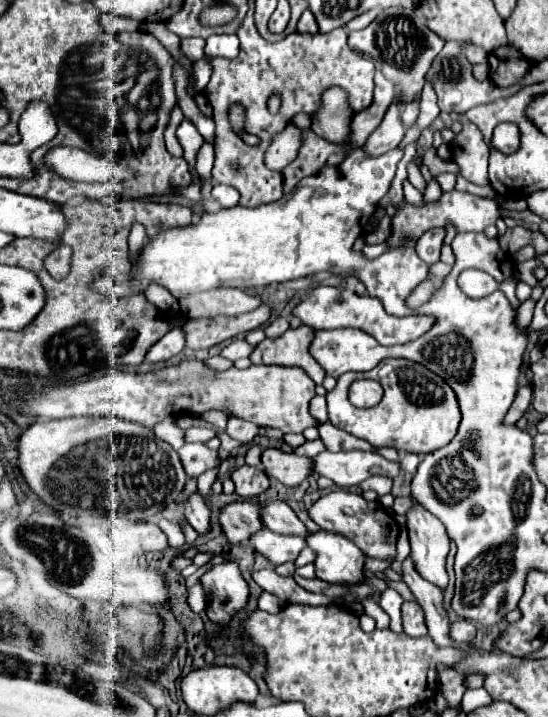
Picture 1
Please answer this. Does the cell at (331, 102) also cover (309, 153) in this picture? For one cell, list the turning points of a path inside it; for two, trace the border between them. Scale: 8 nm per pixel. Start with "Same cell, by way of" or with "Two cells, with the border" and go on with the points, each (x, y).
Two cells, with the border (311, 129), (313, 129), (313, 131), (318, 136), (321, 136), (324, 140), (327, 140), (332, 144), (337, 144), (339, 146), (347, 146)

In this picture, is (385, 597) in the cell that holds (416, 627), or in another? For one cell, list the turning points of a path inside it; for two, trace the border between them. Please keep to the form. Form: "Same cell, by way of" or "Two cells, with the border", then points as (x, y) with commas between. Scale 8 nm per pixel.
Two cells, with the border (403, 633), (401, 607), (405, 601)

